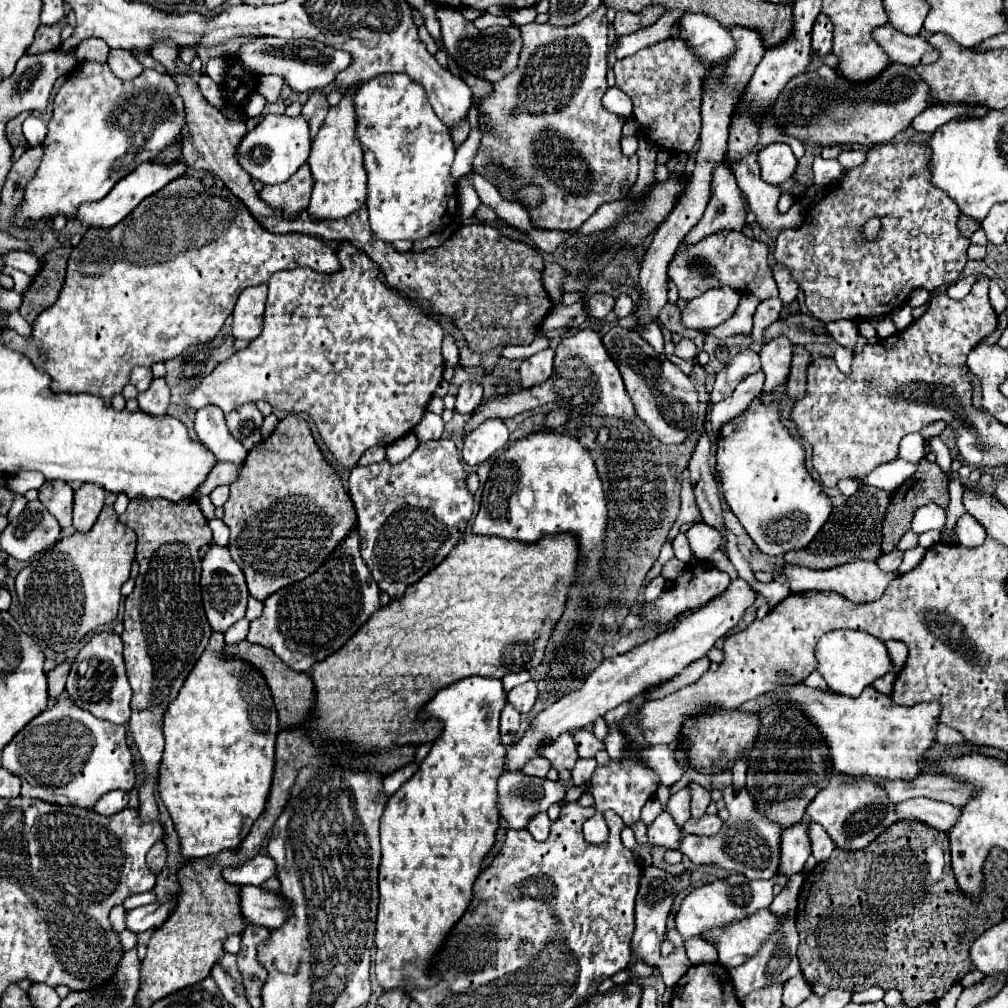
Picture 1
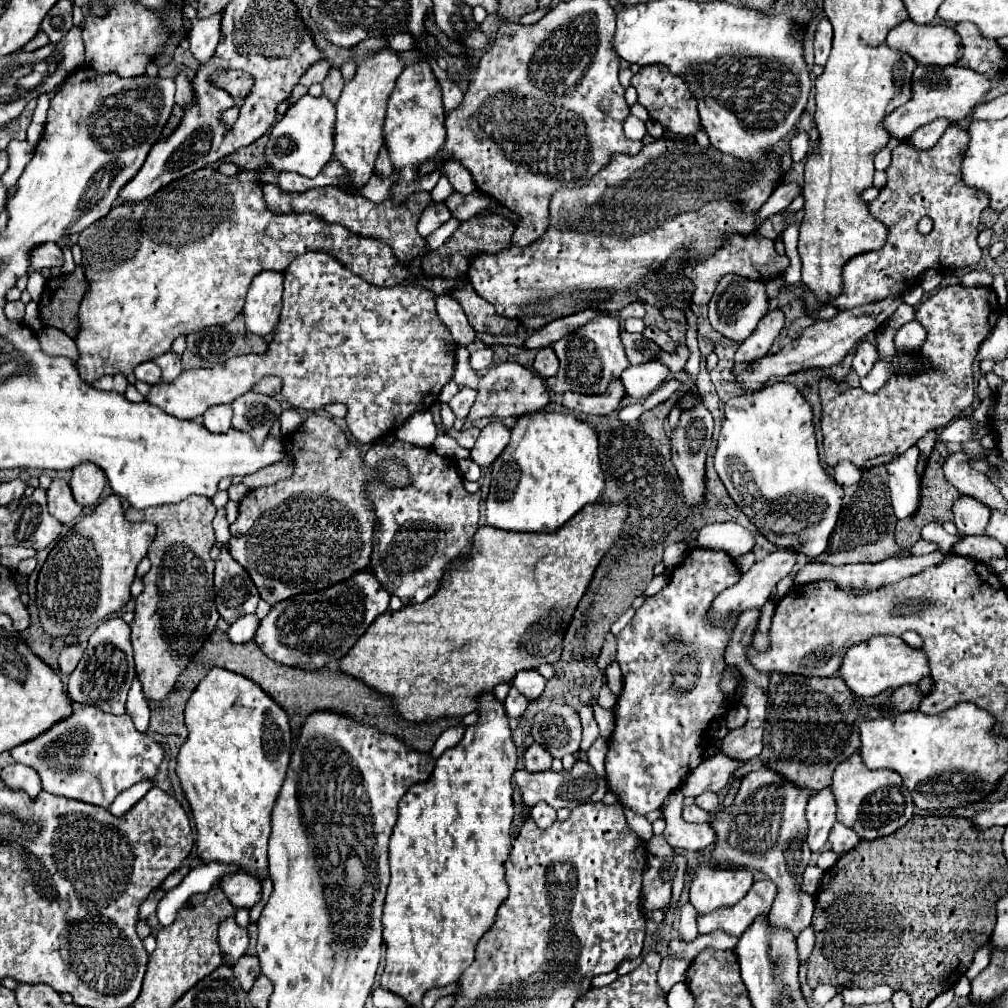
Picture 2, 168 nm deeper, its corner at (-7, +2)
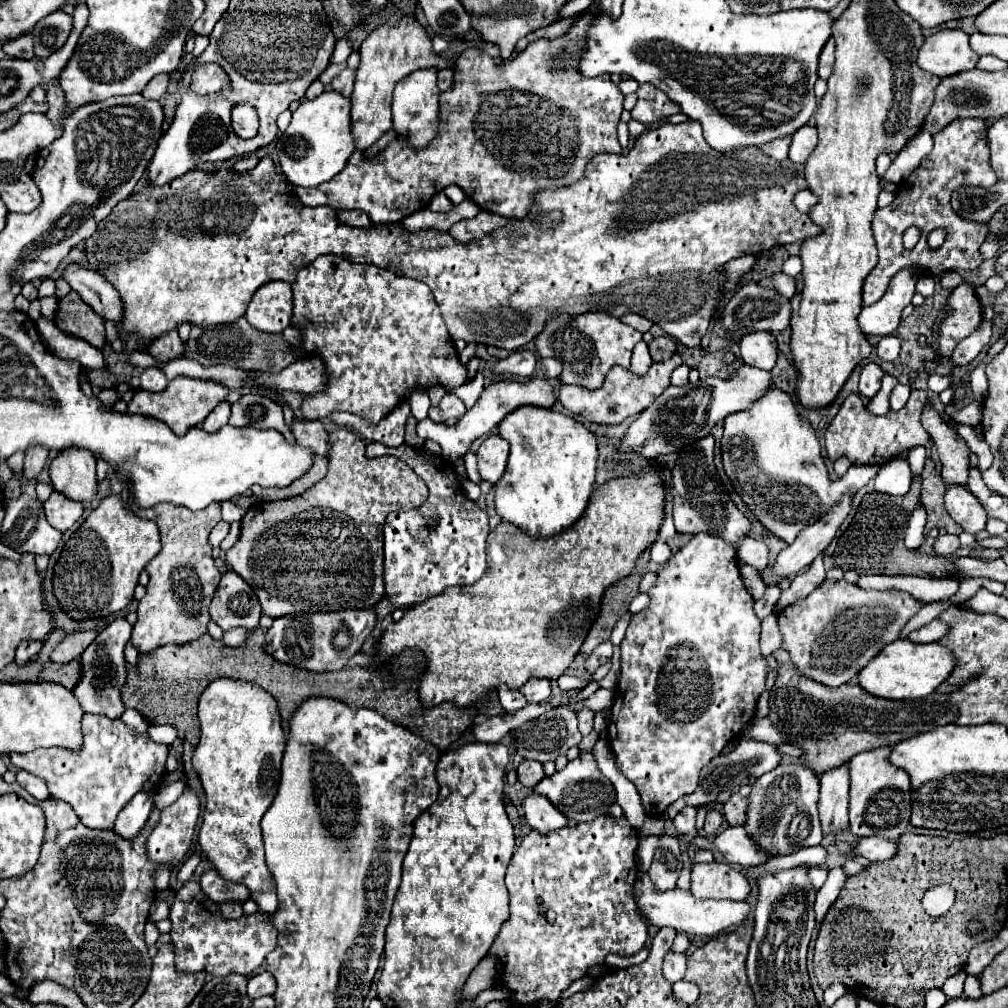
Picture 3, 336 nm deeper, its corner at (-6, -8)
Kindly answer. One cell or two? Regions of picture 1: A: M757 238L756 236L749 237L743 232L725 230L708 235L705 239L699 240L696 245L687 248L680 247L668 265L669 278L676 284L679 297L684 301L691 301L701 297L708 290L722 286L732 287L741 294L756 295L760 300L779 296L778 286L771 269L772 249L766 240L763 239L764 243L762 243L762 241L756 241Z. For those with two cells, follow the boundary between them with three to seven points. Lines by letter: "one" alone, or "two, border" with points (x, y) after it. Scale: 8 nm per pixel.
A: one

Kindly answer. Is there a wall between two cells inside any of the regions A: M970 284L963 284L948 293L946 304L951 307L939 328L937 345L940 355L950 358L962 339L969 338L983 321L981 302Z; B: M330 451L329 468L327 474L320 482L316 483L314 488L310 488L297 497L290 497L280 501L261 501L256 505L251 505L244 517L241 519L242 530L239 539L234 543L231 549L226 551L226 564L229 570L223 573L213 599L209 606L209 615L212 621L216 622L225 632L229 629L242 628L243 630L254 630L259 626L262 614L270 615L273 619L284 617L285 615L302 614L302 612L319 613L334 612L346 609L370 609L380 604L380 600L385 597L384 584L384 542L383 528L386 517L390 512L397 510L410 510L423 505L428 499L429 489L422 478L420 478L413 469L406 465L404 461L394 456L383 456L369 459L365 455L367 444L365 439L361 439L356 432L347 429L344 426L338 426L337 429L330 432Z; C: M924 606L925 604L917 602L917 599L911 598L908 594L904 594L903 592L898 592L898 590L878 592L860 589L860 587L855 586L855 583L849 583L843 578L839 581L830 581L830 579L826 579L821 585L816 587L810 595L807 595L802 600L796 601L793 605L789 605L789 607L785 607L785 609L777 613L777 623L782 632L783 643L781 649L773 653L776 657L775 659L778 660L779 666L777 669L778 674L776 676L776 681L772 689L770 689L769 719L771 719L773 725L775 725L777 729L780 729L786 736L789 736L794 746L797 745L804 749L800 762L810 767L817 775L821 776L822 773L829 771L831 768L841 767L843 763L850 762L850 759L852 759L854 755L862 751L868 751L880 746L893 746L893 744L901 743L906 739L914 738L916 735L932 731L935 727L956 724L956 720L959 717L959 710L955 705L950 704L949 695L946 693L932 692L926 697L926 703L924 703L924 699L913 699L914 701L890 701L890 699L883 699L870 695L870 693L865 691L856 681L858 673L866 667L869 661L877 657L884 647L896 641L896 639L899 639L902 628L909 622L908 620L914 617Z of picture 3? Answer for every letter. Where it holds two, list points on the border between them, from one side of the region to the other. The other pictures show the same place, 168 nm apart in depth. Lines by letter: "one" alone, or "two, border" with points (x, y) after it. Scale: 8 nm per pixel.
A: one
B: two, border (229, 569), (233, 570), (250, 587), (257, 597), (263, 613)
C: two, border (781, 649), (789, 654), (791, 662), (801, 673), (828, 686), (855, 680)

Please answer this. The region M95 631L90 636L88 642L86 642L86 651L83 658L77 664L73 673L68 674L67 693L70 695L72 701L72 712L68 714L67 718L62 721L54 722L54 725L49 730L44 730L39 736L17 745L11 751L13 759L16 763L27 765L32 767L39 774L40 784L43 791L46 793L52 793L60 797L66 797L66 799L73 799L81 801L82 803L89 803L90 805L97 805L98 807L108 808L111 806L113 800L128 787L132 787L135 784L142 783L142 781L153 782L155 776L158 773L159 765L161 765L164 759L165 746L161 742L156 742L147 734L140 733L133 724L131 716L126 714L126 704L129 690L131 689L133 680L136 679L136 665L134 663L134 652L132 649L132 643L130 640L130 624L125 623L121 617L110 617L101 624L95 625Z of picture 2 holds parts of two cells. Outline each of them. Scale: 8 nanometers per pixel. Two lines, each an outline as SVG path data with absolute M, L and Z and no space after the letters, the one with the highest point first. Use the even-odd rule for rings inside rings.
M115 616L95 625L94 630L88 642L86 642L86 651L83 658L80 659L73 673L68 674L67 693L73 702L78 702L83 706L94 705L95 708L101 709L104 713L126 715L128 693L133 680L136 679L136 665L130 640L130 624L125 623L123 618Z
M74 702L72 712L67 718L54 722L49 730L44 730L39 736L17 745L12 749L11 755L16 763L35 769L39 774L41 788L46 793L108 808L117 795L128 787L142 781L153 782L164 759L164 751L163 743L137 731L131 716L111 715L94 705L83 706Z

